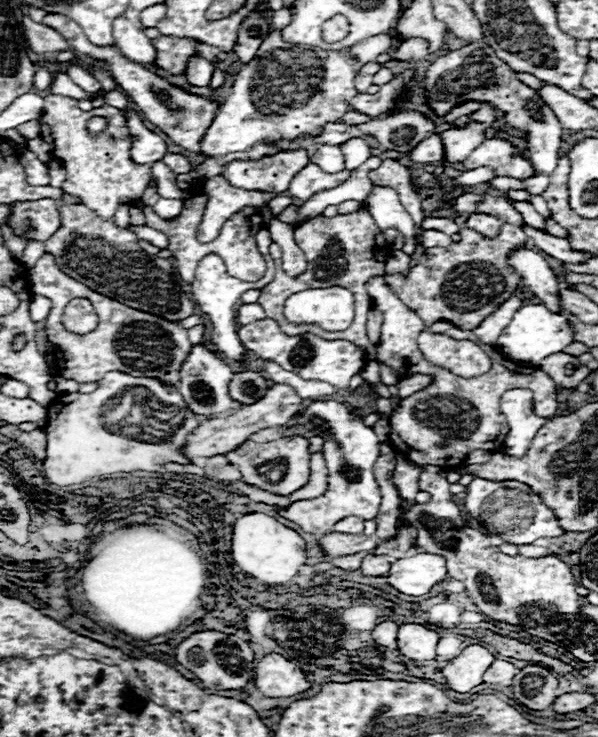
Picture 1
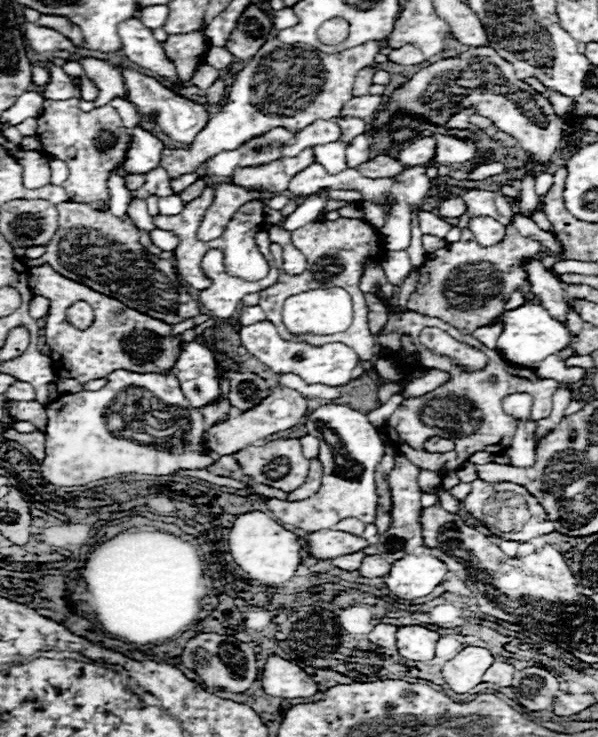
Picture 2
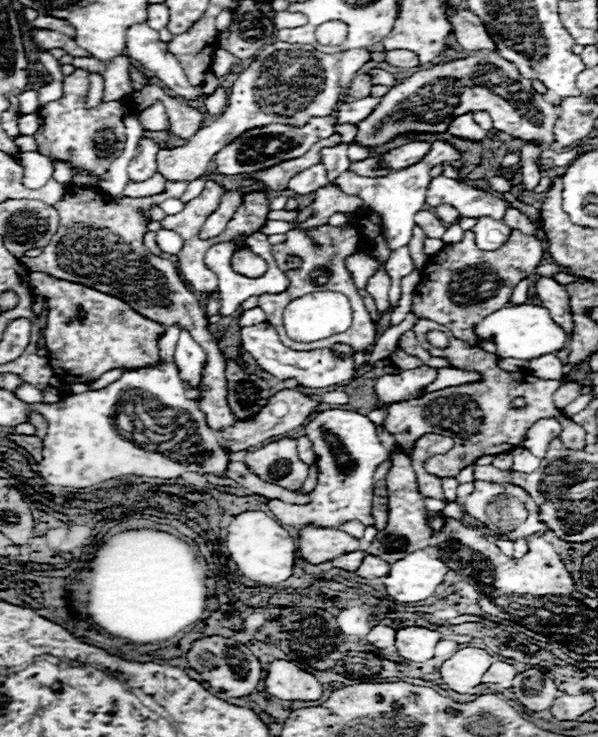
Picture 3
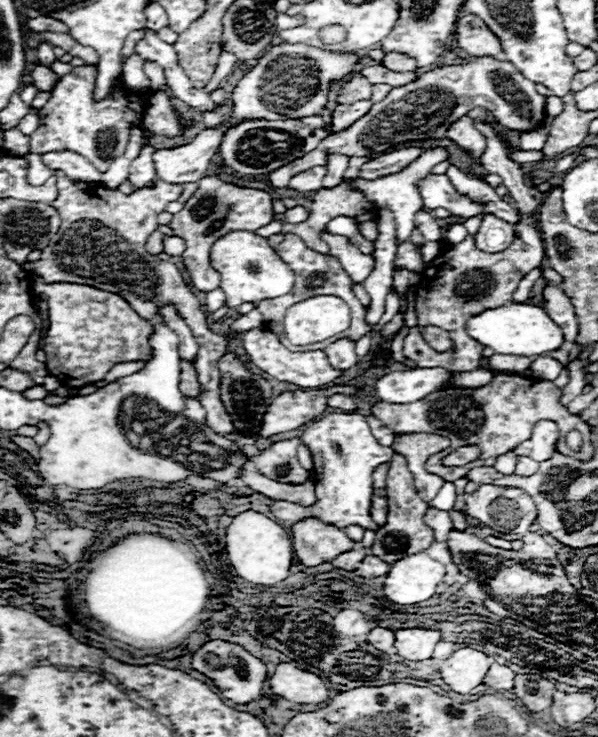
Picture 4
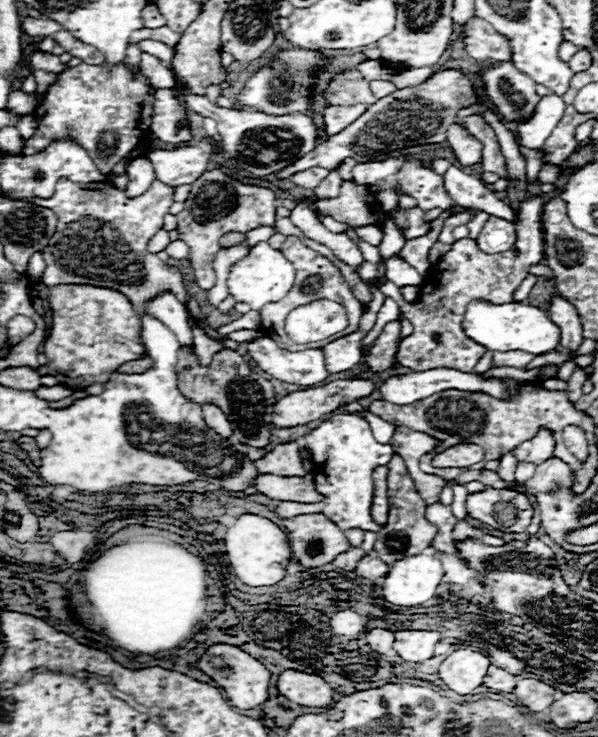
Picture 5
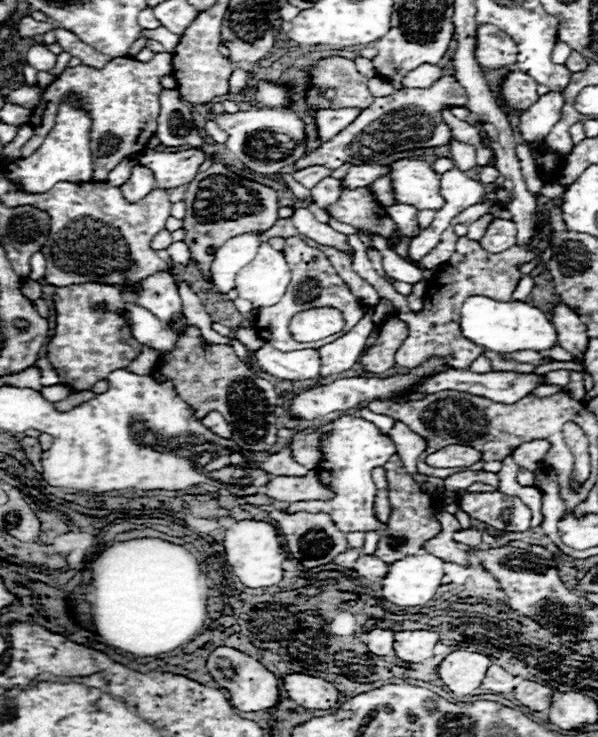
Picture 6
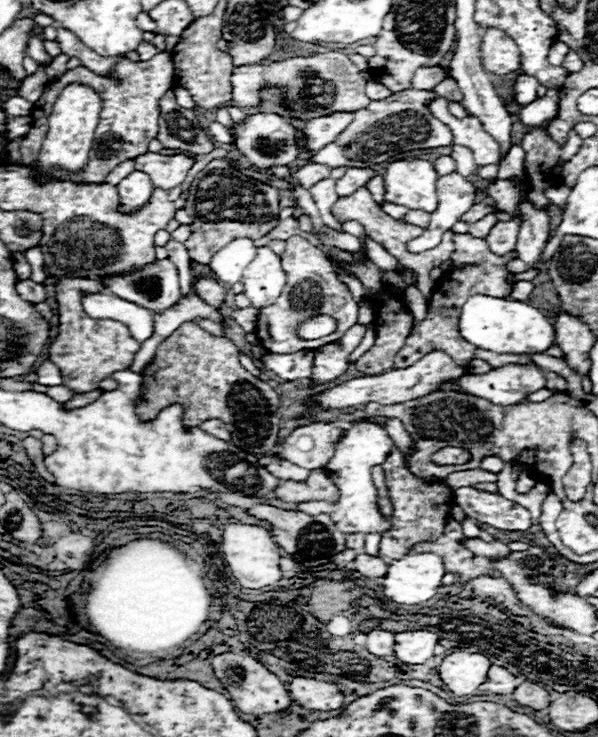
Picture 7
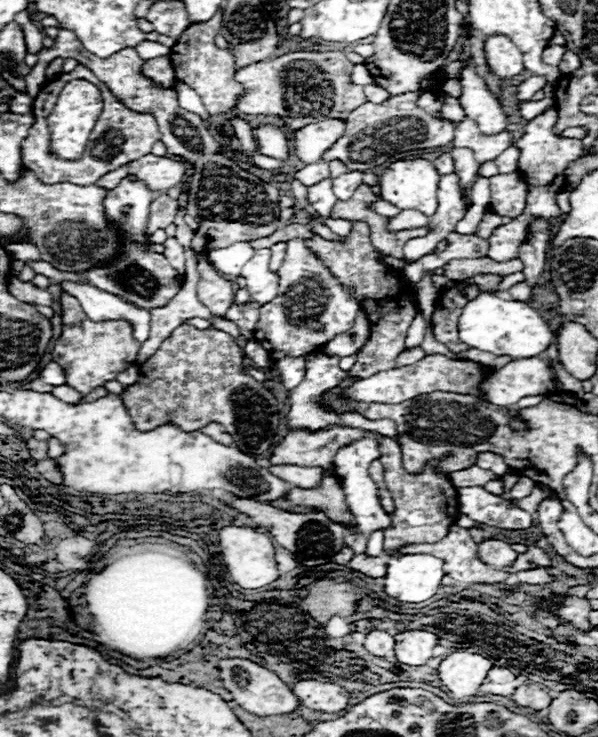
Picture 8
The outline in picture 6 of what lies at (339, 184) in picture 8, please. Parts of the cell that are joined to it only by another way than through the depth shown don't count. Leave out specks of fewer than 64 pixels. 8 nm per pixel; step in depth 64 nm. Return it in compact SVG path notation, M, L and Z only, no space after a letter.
M364 164L364 166L352 166L348 170L348 176L342 180L342 188L362 188L370 186L374 180L388 176L390 166L378 166L378 164Z

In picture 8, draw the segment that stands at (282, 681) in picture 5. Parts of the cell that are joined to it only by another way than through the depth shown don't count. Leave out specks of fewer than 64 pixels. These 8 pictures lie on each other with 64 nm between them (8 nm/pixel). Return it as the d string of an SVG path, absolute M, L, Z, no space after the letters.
M298 680L292 688L298 696L298 702L306 708L320 710L320 712L340 712L348 708L348 692L332 682L318 682L318 680Z

